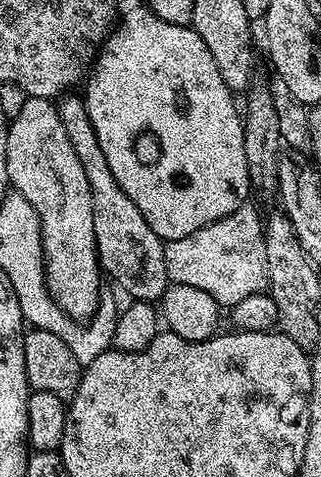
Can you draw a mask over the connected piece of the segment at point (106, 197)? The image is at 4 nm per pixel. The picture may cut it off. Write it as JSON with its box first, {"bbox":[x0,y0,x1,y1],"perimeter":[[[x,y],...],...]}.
{"bbox":[56,97,170,304],"perimeter":[[[81,97],[66,98],[62,103],[57,103],[56,109],[64,132],[68,132],[68,140],[72,140],[72,148],[84,168],[84,176],[88,176],[88,188],[92,192],[92,228],[96,232],[99,266],[118,282],[133,301],[151,304],[159,301],[170,285],[163,238],[148,228],[148,220],[144,220],[140,208],[136,208],[136,204],[128,200],[124,188],[116,184],[116,176],[112,176],[112,168],[108,168],[108,160],[104,160],[100,140],[96,140],[85,101]]]}

